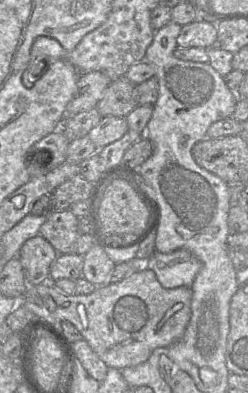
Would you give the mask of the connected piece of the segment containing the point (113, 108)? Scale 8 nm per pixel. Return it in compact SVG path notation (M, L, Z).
M125 76L111 81L95 109L102 117L126 118L138 106L134 98L134 87Z

